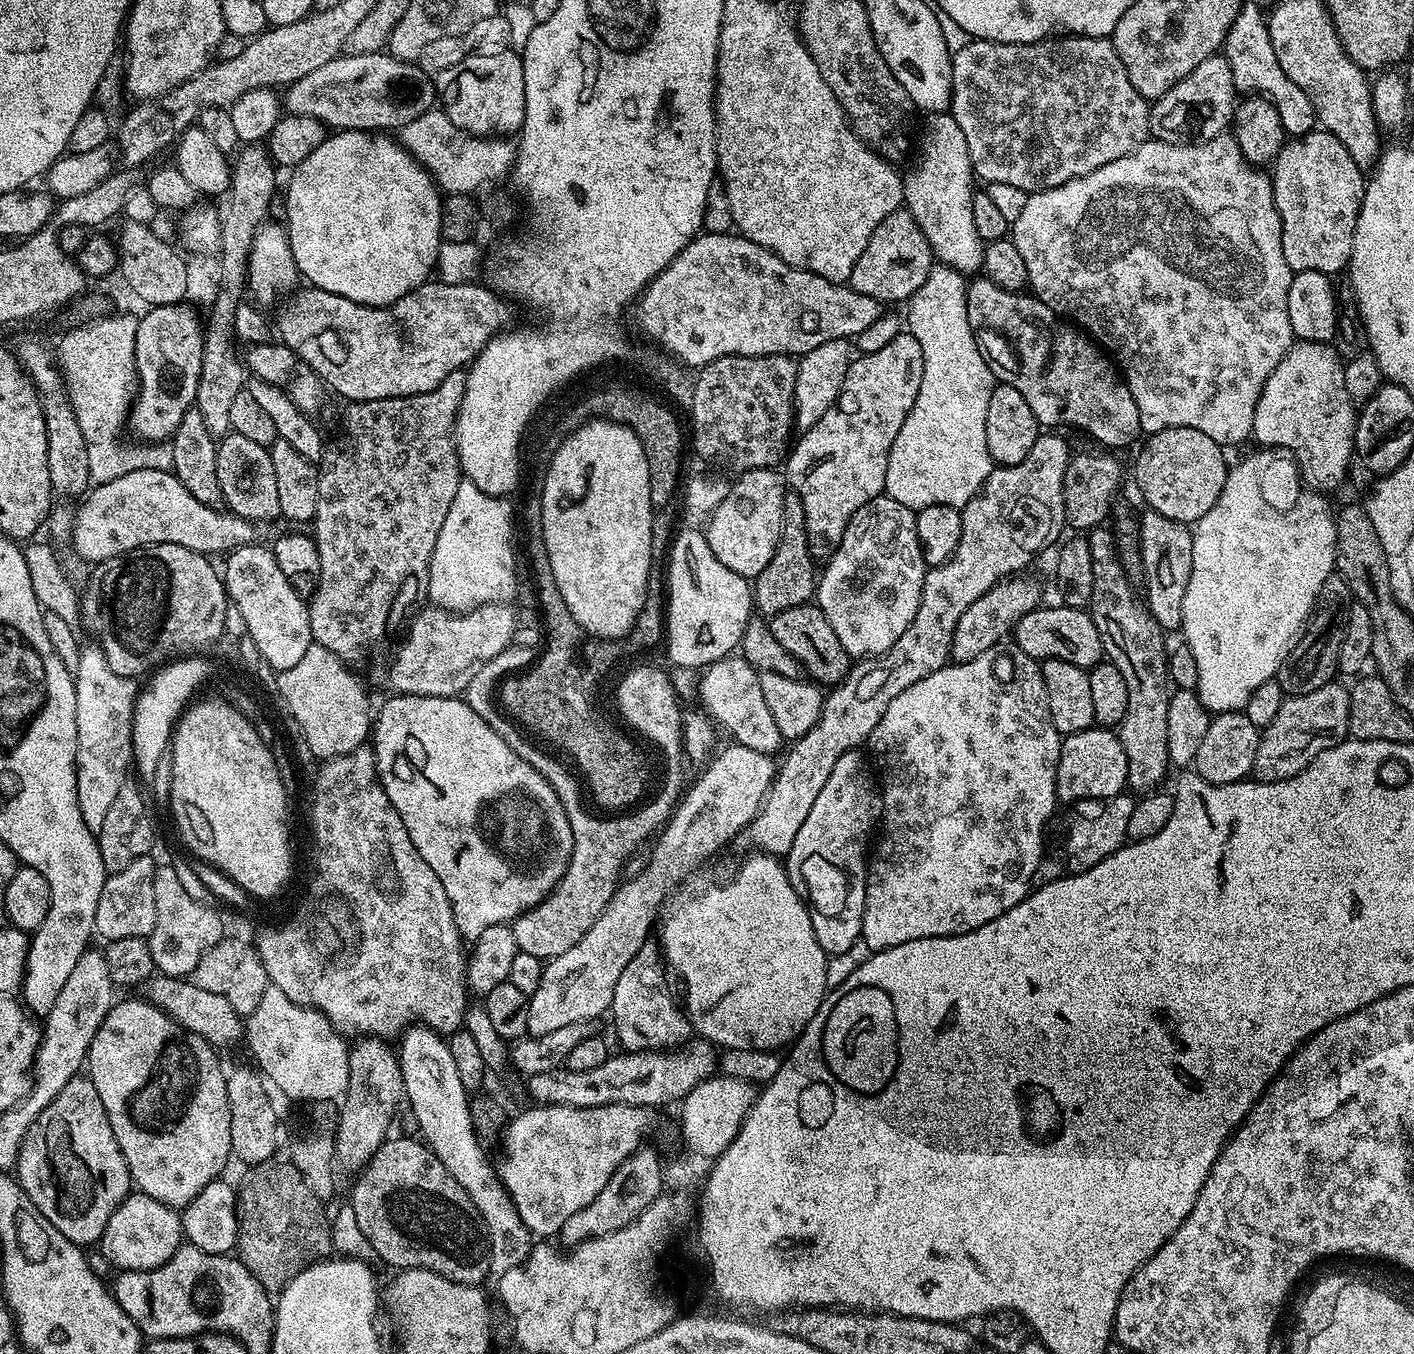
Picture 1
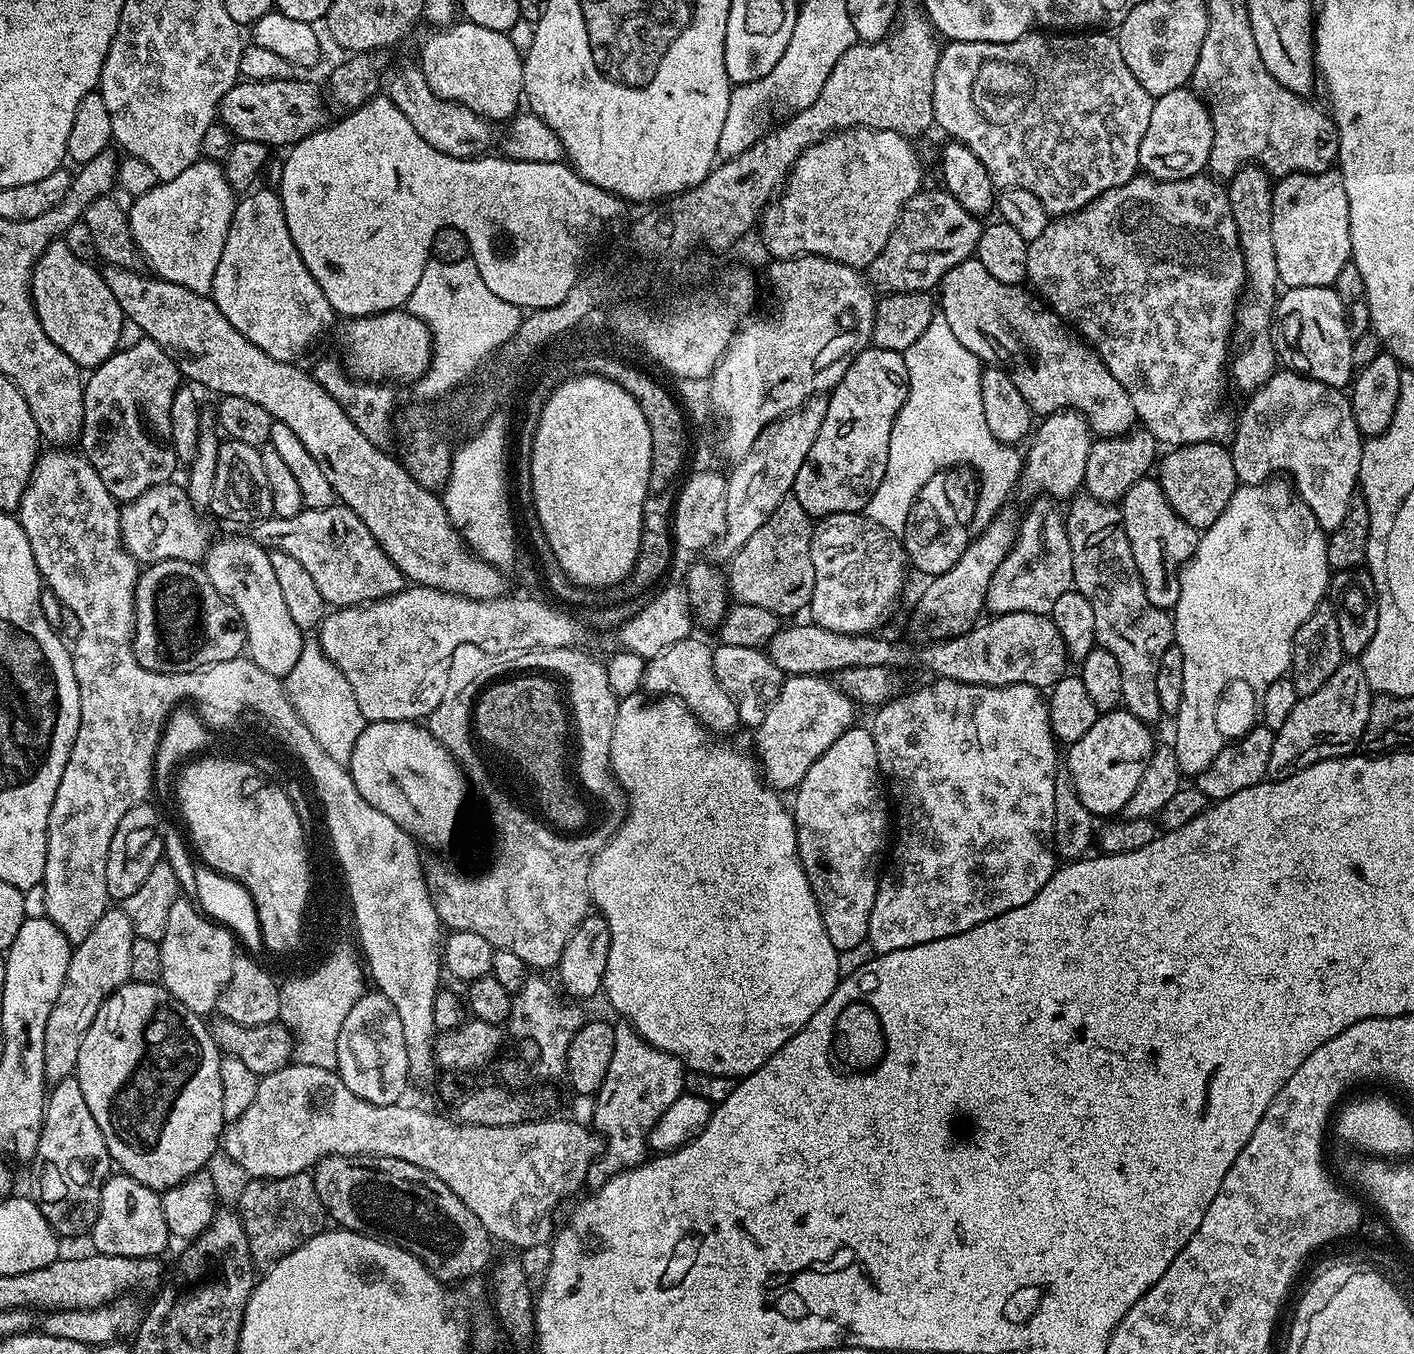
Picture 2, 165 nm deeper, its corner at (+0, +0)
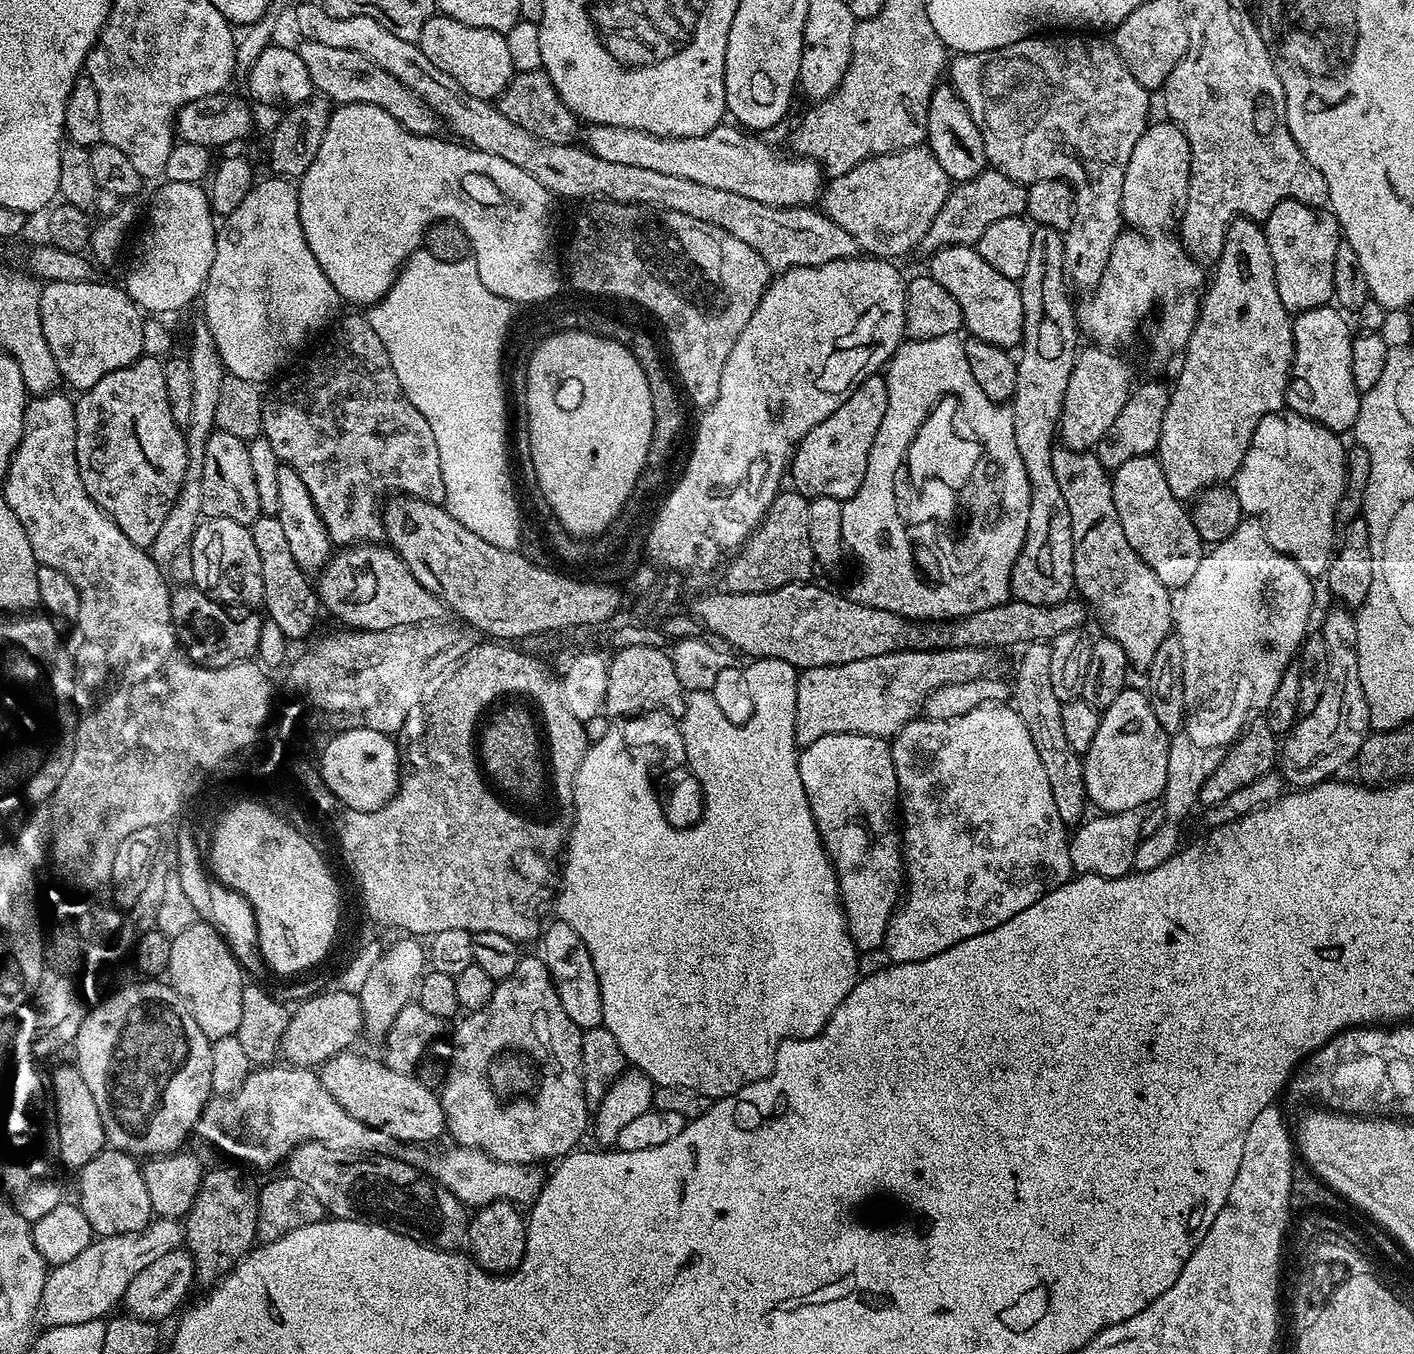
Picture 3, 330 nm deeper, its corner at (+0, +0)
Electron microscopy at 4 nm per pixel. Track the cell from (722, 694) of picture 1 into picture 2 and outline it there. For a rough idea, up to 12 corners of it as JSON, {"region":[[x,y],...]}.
{"region":[[674,642],[645,663],[643,691],[676,697],[709,732],[741,727],[713,649]]}

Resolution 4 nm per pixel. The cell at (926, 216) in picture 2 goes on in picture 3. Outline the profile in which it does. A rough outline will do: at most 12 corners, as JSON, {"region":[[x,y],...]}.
{"region":[[995,170],[957,183],[922,248],[976,245],[1025,215],[1025,185]]}

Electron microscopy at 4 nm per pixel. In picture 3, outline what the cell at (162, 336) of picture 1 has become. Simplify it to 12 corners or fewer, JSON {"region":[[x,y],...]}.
{"region":[[164,365],[83,389],[90,498],[142,549],[186,478]]}

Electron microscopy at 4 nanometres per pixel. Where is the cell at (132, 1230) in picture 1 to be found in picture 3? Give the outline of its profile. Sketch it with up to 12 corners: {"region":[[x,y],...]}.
{"region":[[108,1146],[78,1169],[93,1233],[154,1219],[137,1157]]}

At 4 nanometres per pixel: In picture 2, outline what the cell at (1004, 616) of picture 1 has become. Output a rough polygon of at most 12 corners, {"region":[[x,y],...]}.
{"region":[[1038,495],[990,578],[997,616],[1049,615],[1073,587],[1061,505]]}

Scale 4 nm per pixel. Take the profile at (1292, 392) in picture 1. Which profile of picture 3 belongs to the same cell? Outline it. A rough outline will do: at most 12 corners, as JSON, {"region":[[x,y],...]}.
{"region":[[1263,416],[1234,477],[1241,513],[1323,577],[1346,445]]}

